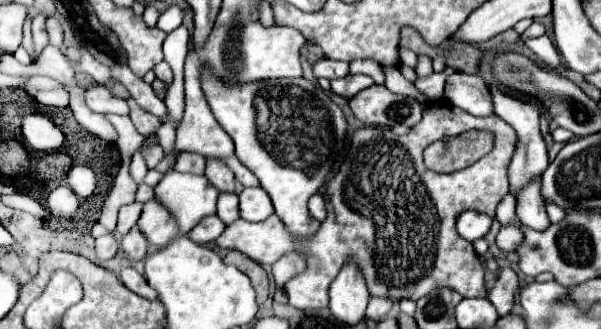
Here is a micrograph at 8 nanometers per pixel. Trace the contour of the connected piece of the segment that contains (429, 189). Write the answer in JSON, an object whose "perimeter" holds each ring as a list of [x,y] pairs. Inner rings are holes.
{"perimeter":[[[435,102],[425,108],[423,120],[405,136],[393,134],[391,128],[367,126],[349,138],[349,150],[339,172],[323,188],[329,216],[315,236],[297,240],[273,214],[255,224],[237,220],[225,228],[215,244],[239,250],[251,260],[269,266],[289,252],[303,254],[307,268],[283,286],[289,304],[301,310],[327,308],[329,284],[347,262],[359,266],[371,296],[389,298],[391,302],[403,298],[415,302],[443,286],[459,292],[463,298],[487,298],[483,266],[477,260],[473,244],[457,234],[455,220],[461,210],[475,210],[495,218],[497,204],[509,194],[507,166],[517,146],[515,142],[513,128],[498,116],[473,118],[447,102]],[[465,128],[495,132],[493,150],[479,162],[453,174],[427,170],[423,164],[427,144],[457,136]]]}

